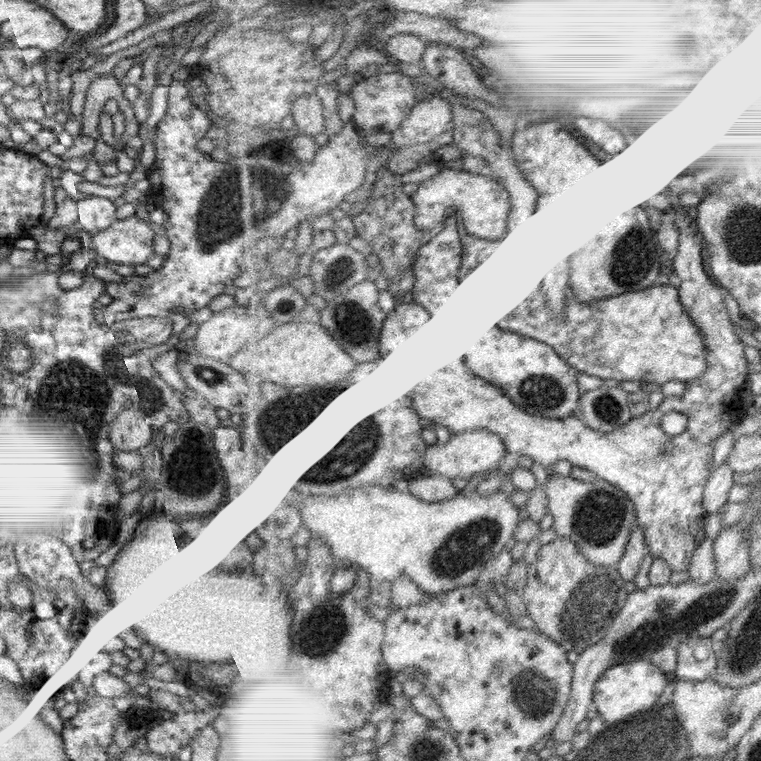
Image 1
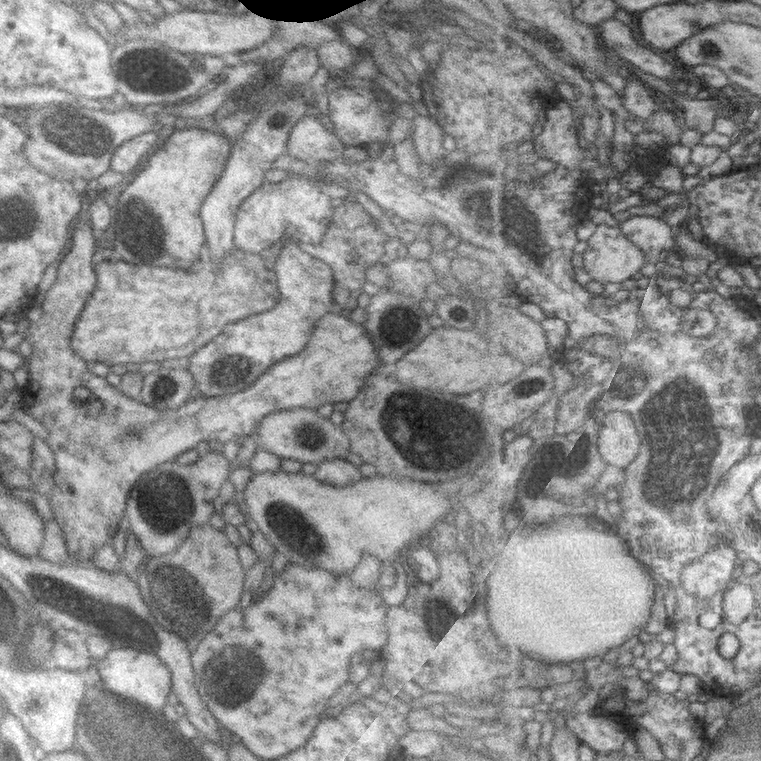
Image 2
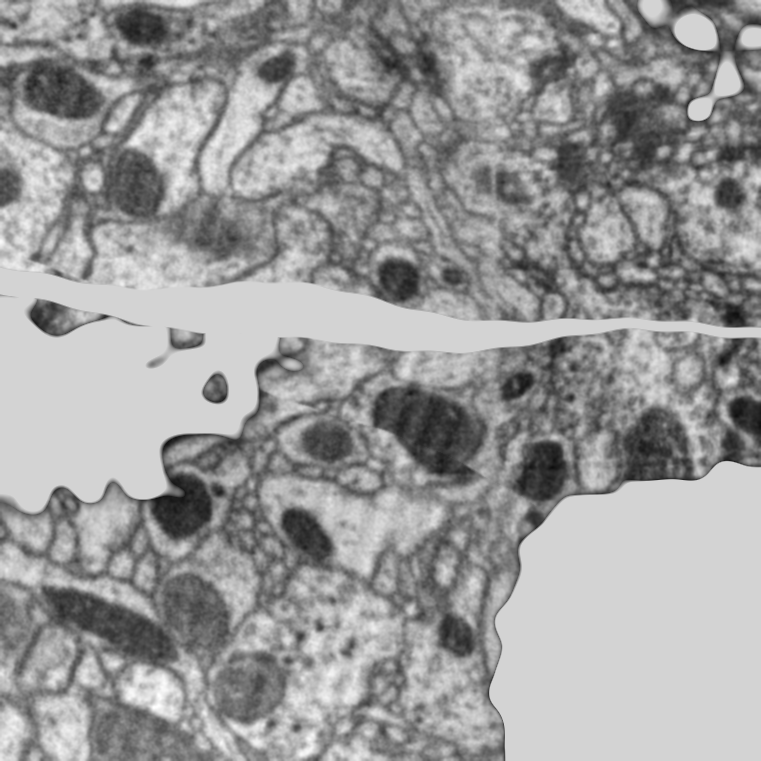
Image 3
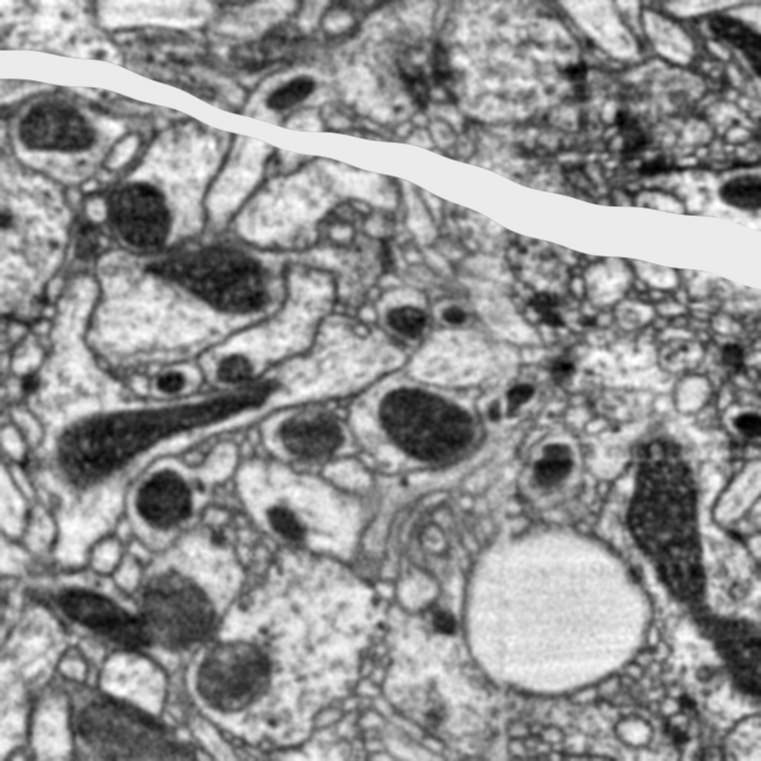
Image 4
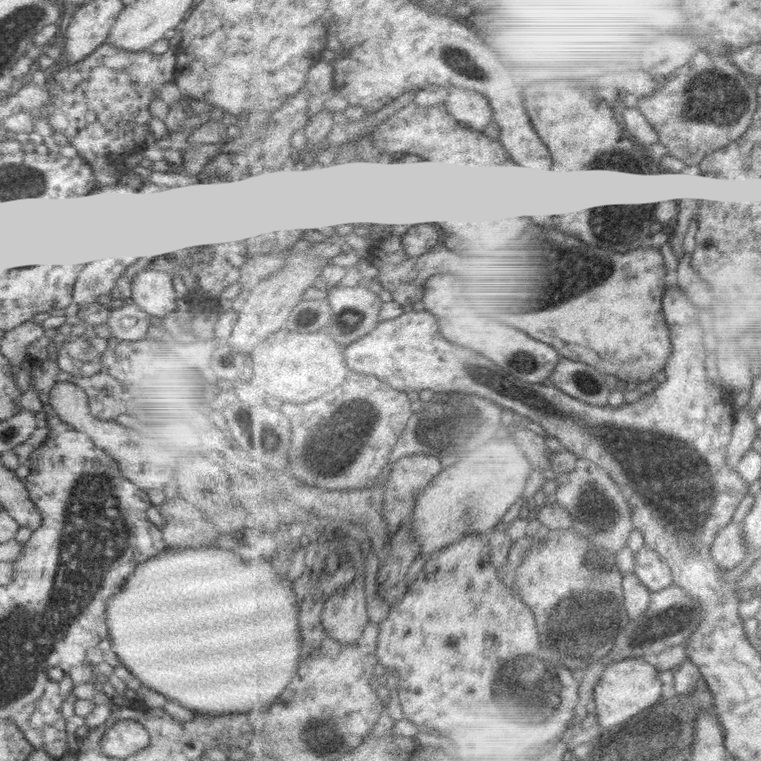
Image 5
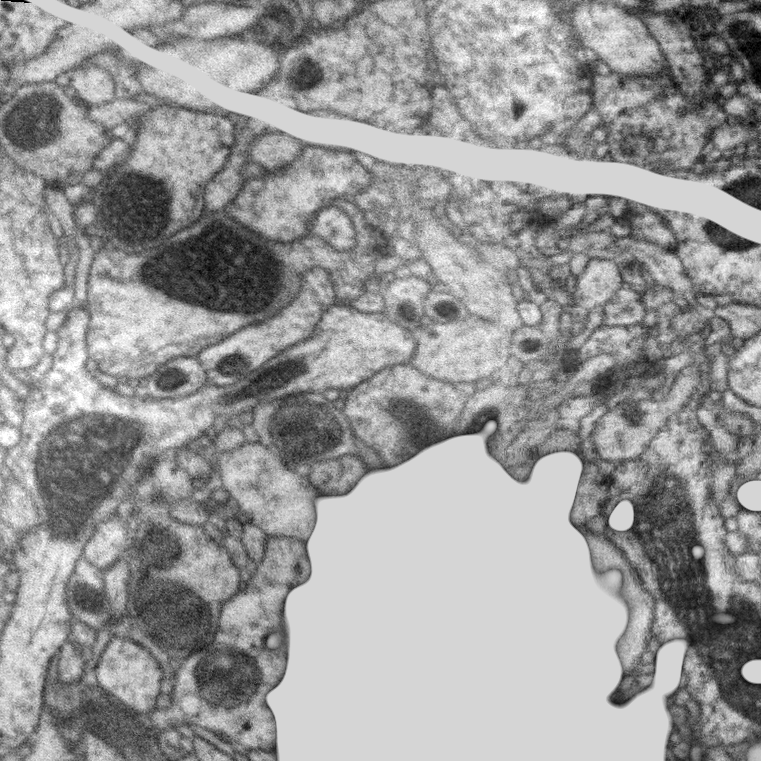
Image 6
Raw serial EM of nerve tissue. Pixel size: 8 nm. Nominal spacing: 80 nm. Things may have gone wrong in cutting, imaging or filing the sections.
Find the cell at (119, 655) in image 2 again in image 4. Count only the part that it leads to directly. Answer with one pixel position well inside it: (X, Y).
(127, 676)

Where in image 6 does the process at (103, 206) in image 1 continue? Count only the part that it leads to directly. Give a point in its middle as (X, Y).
(666, 267)

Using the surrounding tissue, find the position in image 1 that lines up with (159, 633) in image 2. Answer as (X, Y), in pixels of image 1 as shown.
(609, 647)

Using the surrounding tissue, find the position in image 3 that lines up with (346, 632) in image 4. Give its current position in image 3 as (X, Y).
(359, 644)

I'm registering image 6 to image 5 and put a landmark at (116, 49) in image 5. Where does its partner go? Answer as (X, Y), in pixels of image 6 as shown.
(647, 64)

